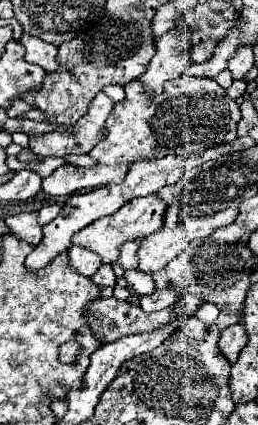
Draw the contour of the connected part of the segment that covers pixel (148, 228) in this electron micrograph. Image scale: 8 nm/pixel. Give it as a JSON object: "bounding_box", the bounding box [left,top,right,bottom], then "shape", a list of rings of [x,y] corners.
{"bounding_box":[72,195,166,263],"shape":[[[148,195],[148,197],[138,197],[134,201],[128,201],[126,205],[122,205],[114,215],[102,217],[94,223],[90,223],[88,227],[84,227],[82,231],[78,231],[72,237],[72,245],[80,245],[86,247],[94,253],[98,253],[102,257],[102,263],[114,263],[120,255],[120,247],[128,241],[134,239],[144,239],[152,233],[156,233],[158,229],[162,229],[164,223],[164,213],[166,213],[166,203],[158,197],[158,195]]]}

